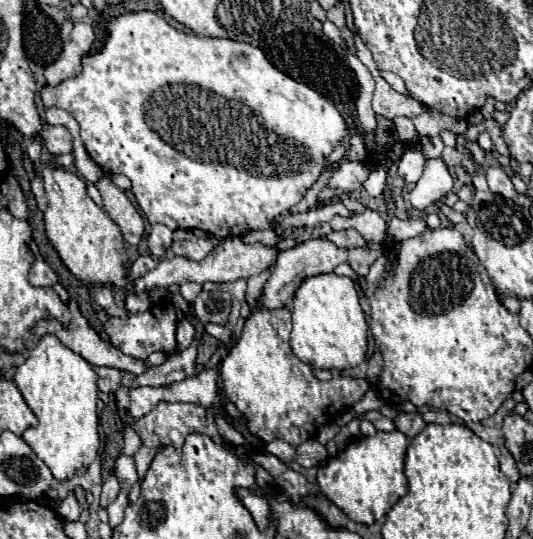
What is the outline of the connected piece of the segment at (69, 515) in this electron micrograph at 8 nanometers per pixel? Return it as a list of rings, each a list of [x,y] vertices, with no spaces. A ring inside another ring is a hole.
[[[68,492],[68,496],[58,502],[58,516],[60,516],[64,522],[78,520],[78,516],[80,516],[80,506],[78,506],[78,500],[76,500],[74,492]]]

